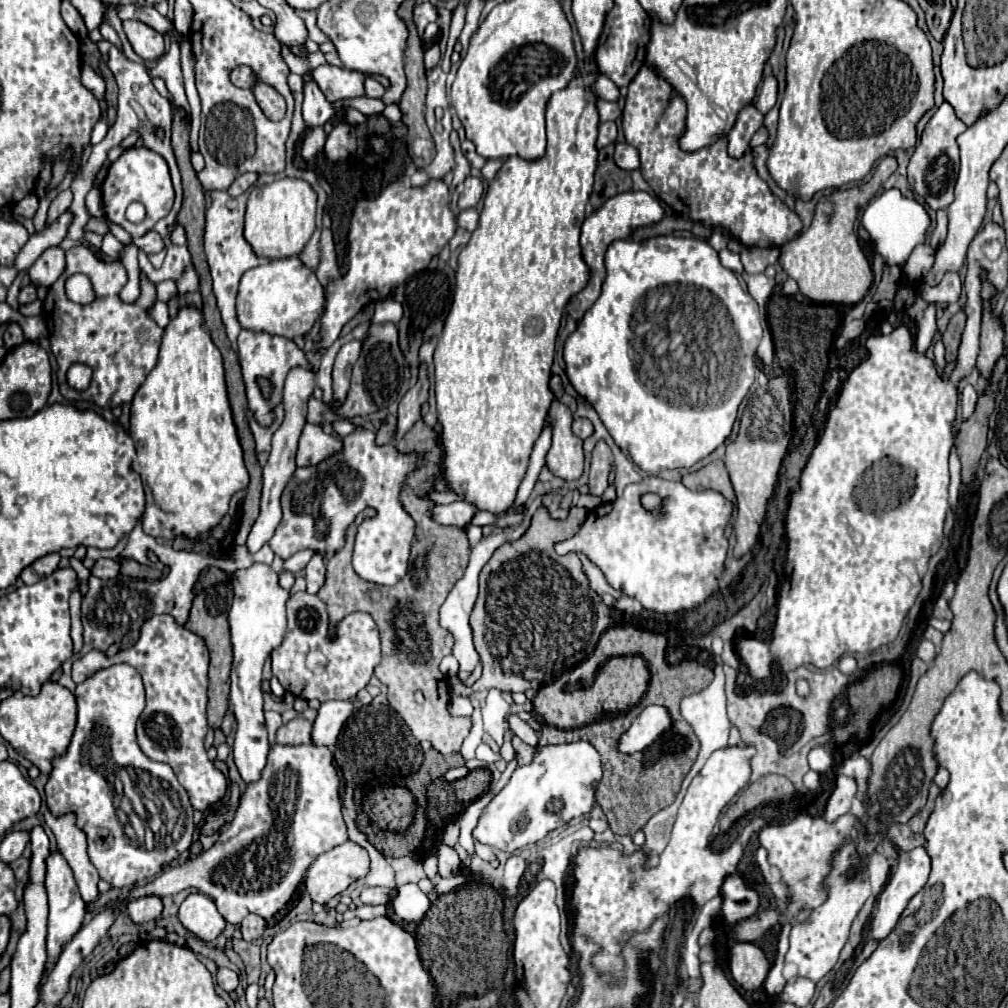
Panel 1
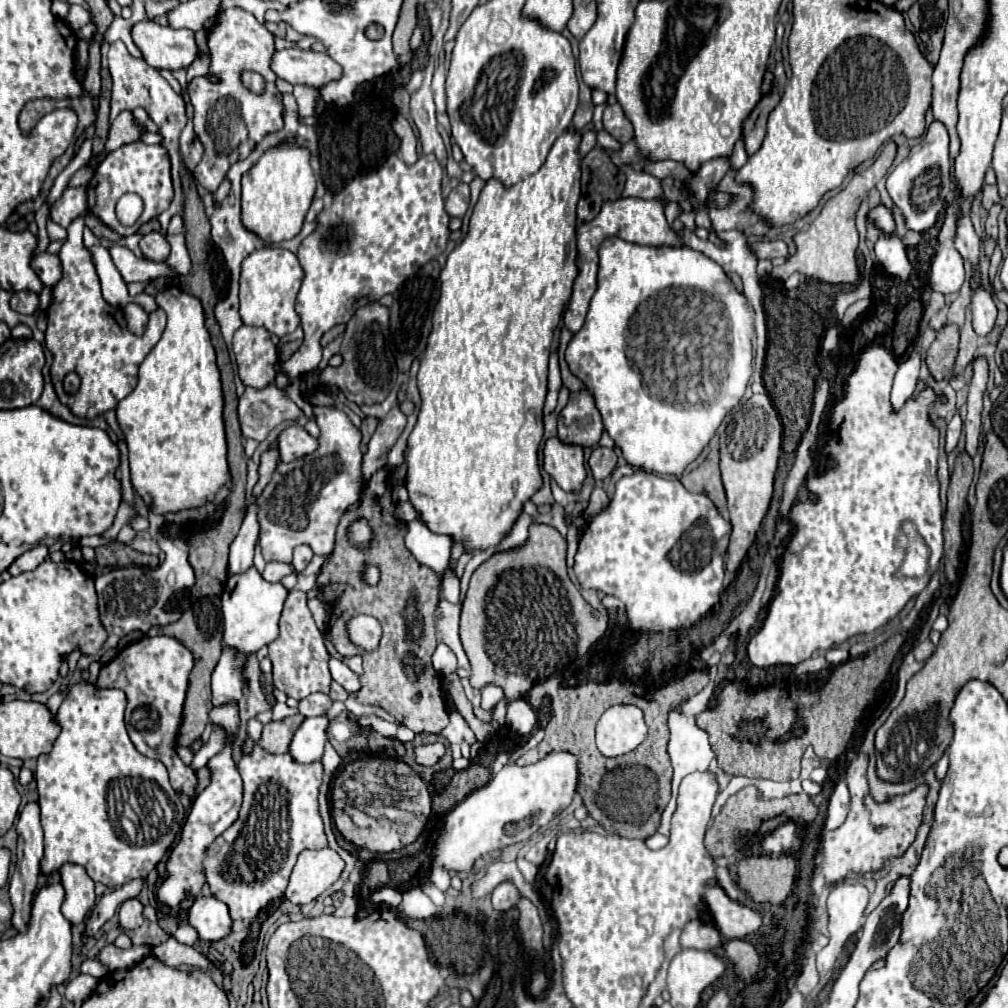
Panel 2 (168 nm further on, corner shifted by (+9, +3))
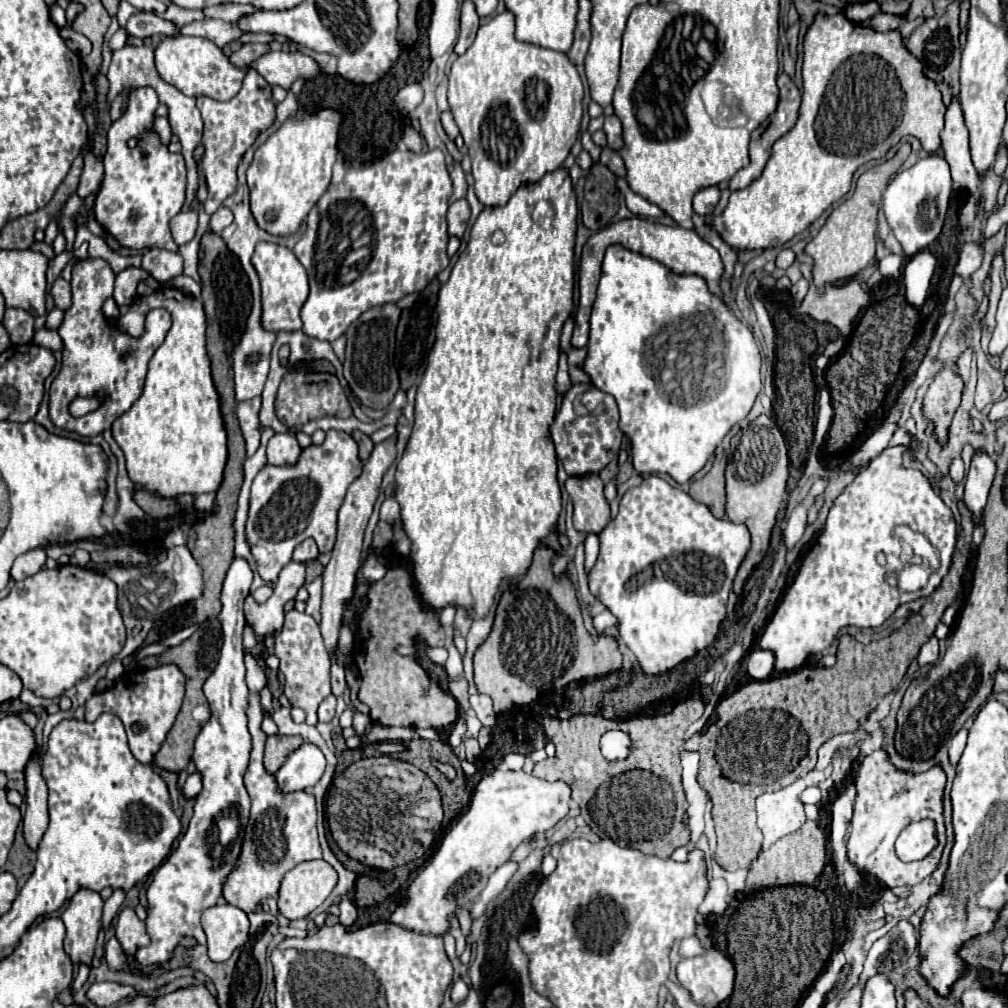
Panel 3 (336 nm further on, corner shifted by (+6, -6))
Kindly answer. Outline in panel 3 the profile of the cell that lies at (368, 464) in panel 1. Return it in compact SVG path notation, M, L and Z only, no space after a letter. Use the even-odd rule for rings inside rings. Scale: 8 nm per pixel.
M341 431L327 433L323 445L303 449L295 465L265 465L253 485L249 499L249 517L245 539L257 563L257 571L265 583L275 583L283 565L291 561L293 549L307 537L317 541L319 553L327 553L337 537L337 511L343 505L347 487L361 475L357 443Z

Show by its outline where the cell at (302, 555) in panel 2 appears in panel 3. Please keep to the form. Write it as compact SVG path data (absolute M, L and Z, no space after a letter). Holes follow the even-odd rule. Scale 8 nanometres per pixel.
M311 537L295 547L295 553L293 553L295 561L307 563L309 559L315 559L315 557L319 557L319 551L317 551L317 545L315 545L315 541Z

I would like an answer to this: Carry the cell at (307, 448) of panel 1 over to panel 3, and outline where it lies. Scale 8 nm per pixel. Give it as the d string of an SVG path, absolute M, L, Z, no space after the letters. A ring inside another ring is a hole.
M275 433L267 443L267 463L269 465L293 465L301 455L301 447L291 433Z

